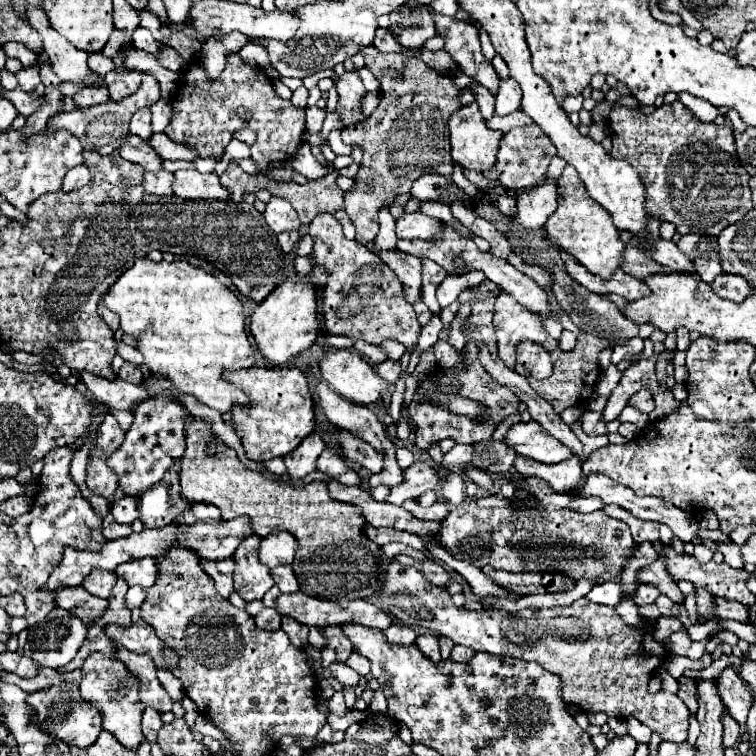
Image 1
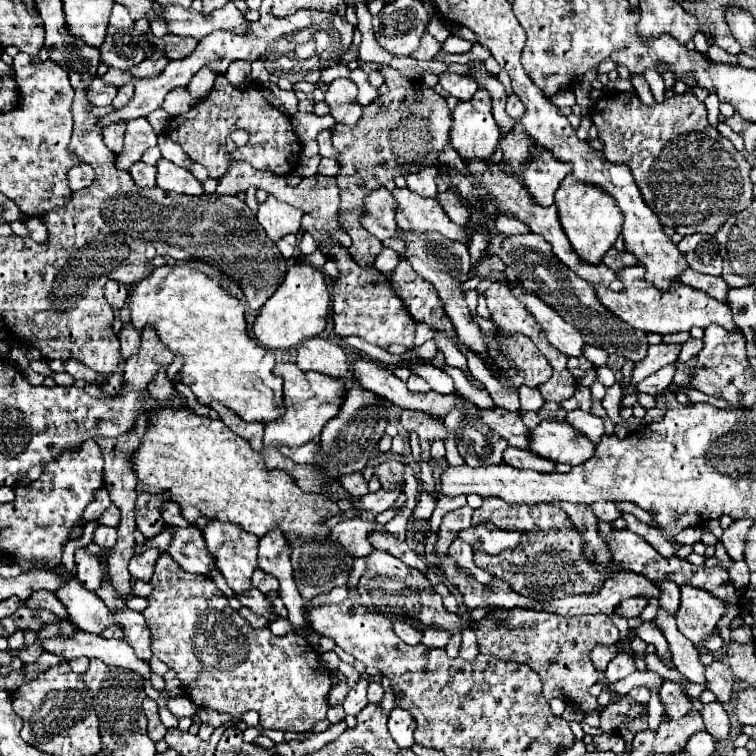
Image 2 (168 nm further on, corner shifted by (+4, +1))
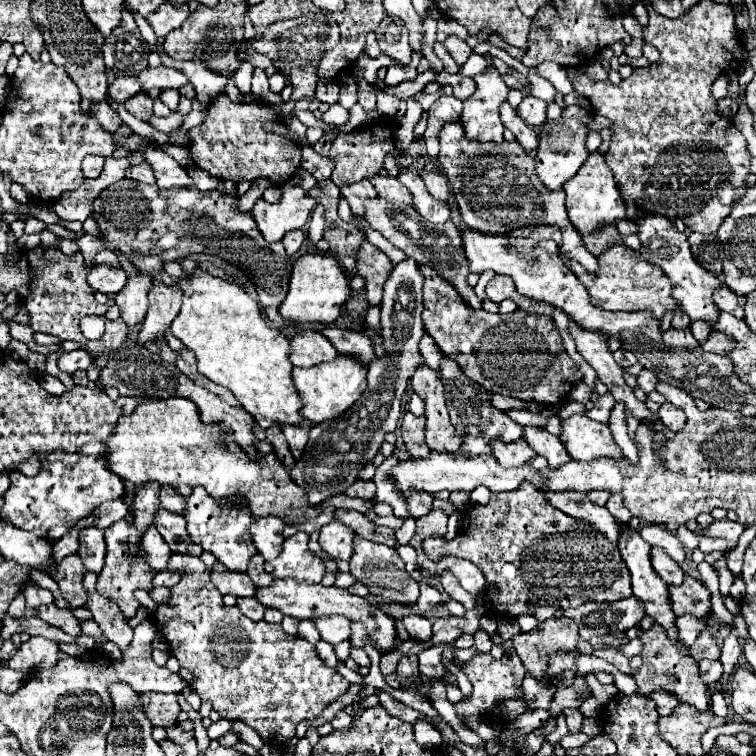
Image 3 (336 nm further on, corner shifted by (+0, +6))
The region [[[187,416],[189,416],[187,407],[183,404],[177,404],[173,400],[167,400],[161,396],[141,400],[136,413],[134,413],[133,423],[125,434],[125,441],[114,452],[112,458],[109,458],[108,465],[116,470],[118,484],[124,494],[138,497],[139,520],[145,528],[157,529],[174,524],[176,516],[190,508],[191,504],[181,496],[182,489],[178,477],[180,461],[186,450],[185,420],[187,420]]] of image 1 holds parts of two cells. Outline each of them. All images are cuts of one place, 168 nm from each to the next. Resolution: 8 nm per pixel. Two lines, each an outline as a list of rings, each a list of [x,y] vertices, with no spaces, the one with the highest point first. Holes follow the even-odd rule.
[[[164,397],[141,400],[125,441],[109,458],[108,465],[116,470],[119,487],[125,495],[138,497],[150,486],[161,482],[167,470],[181,460],[186,450],[185,423],[189,416],[187,407]]]
[[[176,460],[161,482],[138,495],[139,520],[145,528],[157,529],[174,524],[176,516],[189,510],[191,504],[181,496],[180,461]]]

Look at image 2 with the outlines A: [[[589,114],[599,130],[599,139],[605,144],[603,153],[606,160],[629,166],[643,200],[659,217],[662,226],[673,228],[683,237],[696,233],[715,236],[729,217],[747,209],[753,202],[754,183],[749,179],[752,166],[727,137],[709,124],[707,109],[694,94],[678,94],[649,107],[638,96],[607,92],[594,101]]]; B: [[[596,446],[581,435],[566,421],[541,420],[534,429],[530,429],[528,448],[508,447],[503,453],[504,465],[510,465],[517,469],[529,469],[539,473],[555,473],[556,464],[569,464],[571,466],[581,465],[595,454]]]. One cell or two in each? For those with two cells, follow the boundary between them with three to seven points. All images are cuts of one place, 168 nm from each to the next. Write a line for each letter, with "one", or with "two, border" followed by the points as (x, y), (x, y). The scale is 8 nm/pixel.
A: one
B: two, border (527, 448), (541, 456), (555, 464)

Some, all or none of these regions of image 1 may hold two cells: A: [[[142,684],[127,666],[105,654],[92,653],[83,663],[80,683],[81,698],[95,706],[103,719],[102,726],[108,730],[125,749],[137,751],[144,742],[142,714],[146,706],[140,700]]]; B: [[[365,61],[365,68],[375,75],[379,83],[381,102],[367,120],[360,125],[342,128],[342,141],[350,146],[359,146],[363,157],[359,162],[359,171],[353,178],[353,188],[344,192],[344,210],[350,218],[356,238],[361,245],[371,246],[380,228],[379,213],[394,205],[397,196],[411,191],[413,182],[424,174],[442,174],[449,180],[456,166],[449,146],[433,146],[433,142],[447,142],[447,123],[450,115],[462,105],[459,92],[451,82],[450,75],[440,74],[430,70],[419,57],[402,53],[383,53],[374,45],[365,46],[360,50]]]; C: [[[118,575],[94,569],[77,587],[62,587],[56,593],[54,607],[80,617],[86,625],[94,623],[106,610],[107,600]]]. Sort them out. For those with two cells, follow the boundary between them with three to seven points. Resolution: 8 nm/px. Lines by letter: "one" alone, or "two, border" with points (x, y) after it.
A: one
B: one
C: two, border (80, 586), (91, 594), (106, 600)

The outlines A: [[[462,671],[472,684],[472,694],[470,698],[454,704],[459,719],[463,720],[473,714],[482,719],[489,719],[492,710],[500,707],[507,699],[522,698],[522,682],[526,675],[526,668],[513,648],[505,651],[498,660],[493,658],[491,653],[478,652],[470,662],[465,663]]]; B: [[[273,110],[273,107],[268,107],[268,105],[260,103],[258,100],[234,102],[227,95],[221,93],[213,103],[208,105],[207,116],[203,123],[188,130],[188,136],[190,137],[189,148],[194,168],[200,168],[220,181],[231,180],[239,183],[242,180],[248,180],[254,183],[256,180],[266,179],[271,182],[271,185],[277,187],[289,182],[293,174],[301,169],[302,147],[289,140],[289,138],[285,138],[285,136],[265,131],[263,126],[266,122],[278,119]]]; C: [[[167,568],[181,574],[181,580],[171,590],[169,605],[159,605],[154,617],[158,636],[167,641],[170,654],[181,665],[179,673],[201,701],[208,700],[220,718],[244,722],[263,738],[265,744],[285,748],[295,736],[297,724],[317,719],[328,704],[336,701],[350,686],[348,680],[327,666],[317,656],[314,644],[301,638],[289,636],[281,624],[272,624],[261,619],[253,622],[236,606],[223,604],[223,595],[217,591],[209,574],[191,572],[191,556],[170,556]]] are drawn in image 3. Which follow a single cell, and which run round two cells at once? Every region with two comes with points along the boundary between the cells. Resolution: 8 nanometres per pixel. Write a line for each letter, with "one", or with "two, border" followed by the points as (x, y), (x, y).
A: one
B: one
C: one

